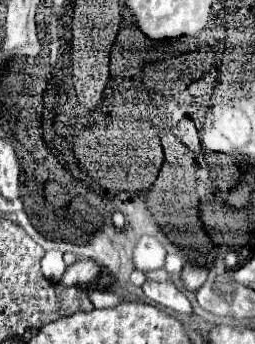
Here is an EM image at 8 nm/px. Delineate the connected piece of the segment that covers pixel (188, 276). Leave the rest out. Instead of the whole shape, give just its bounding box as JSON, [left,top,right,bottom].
[181,264,207,290]

